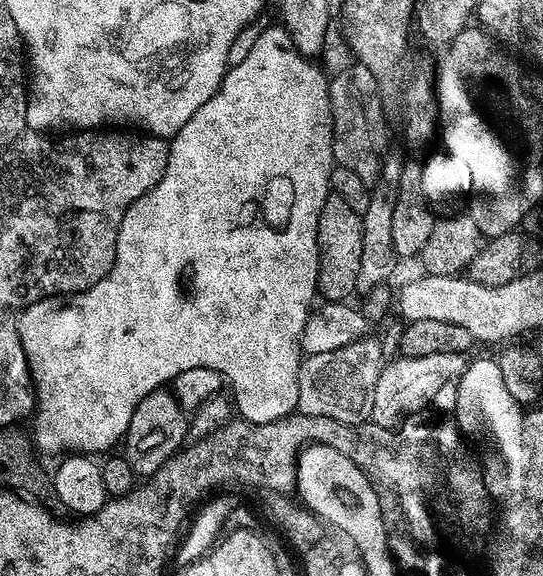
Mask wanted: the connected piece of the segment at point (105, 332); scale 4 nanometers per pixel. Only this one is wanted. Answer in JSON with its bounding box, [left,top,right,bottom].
[16,28,334,454]

